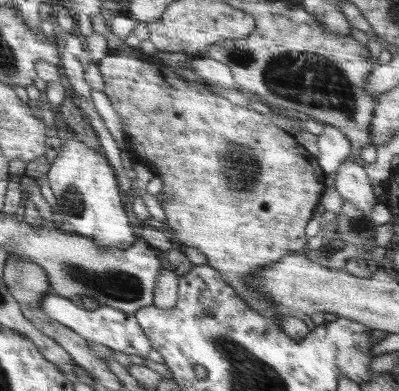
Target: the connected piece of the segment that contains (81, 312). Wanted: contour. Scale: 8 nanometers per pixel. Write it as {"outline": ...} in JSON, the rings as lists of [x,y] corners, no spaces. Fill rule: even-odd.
{"outline":[[[51,289],[45,292],[39,308],[55,321],[77,332],[77,335],[80,335],[86,341],[100,343],[101,345],[111,347],[113,350],[122,351],[127,355],[139,355],[143,358],[147,358],[149,351],[152,349],[149,339],[143,333],[134,314],[119,311],[115,307],[103,305],[91,311],[90,309],[85,309],[75,300],[57,295]]]}

